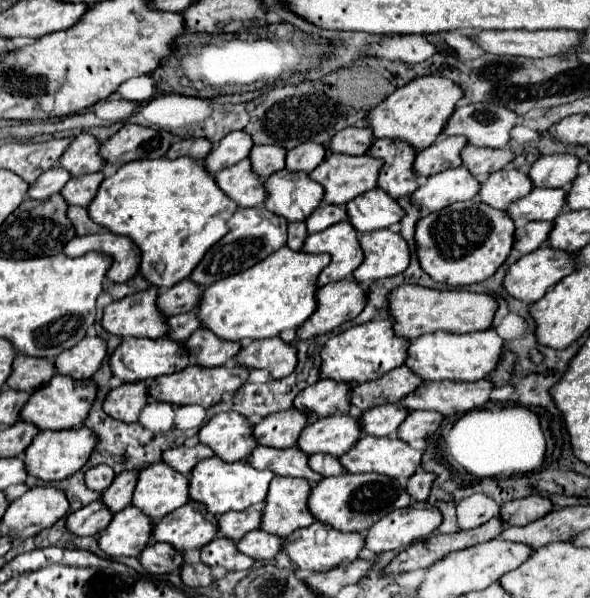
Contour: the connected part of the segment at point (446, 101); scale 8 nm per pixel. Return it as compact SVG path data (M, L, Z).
M422 76L394 90L382 104L370 110L370 126L376 138L400 138L416 150L424 150L444 132L446 120L452 116L456 102L462 96L464 94L456 82L442 76Z

